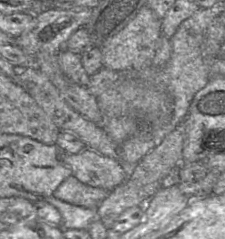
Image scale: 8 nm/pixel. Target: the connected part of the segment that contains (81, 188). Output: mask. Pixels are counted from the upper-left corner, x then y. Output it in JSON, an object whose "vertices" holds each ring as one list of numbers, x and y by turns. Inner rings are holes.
{"vertices":[[75,176,68,177,53,193,59,200,75,206,97,210,110,192,79,181]]}

